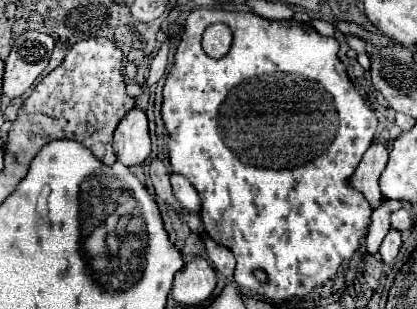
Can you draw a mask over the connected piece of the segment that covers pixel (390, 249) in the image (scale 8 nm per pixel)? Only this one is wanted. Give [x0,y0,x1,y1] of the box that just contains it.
[379,230,401,264]

